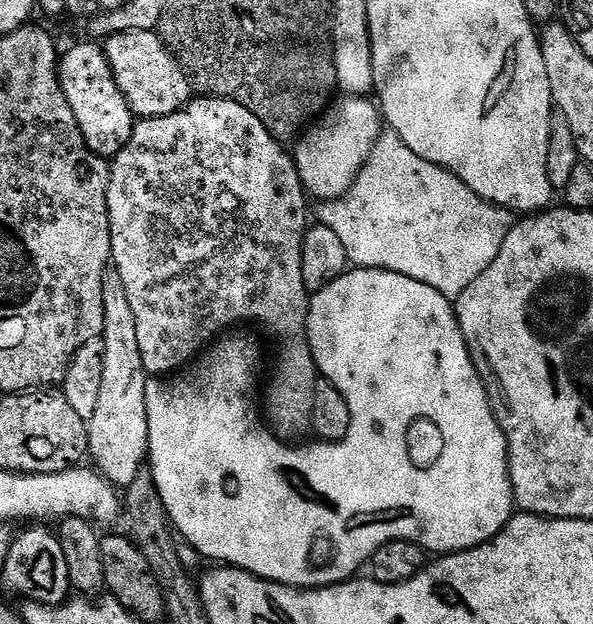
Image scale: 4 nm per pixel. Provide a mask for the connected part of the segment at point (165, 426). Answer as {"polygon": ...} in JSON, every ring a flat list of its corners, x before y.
{"polygon":[[352,268,329,286,323,286,311,295,308,303,308,347,312,350,312,359,316,361,317,371,323,377,324,374,328,377,332,385,329,387,342,395,350,408,350,424,339,442,320,440,317,446,292,446,296,444,281,440,267,425,260,426,252,411,252,346,244,338,227,338,220,340,225,342,217,341,187,368,171,376,149,377,146,384,147,461,150,466,152,462,152,482,160,493,159,505,163,513,167,514,175,533,179,537,181,534,202,557,216,562,212,564,227,564,264,578,267,582,281,582,284,586,322,587,359,575,363,571,360,569,363,566,365,569,371,563,374,552,378,552,378,548,387,542,413,542,424,547,425,551,432,553,433,550,436,556,457,554,460,550,472,550,484,542,492,541,511,520,514,499,512,477,508,471,508,436,505,427,500,427,492,411,488,390,476,371,469,339,460,331,453,303,442,296,442,292,430,288,430,284,410,280,410,276,389,270]]}

